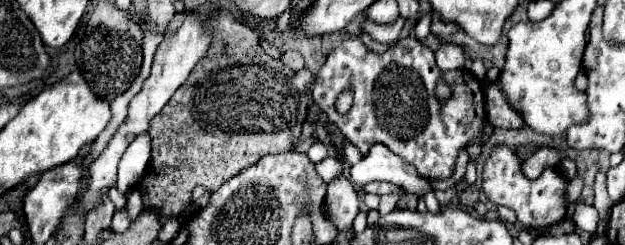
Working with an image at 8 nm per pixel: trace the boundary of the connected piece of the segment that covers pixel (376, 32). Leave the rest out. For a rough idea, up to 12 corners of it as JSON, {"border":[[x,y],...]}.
{"border":[[405,19],[393,25],[363,21],[363,31],[379,43],[395,43]]}

